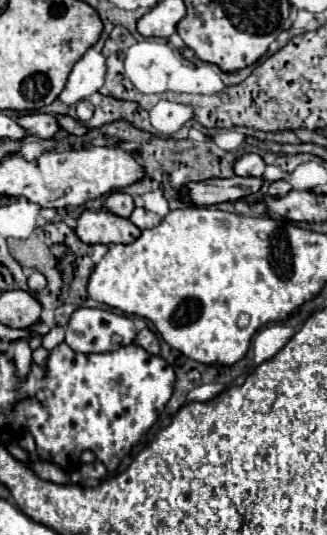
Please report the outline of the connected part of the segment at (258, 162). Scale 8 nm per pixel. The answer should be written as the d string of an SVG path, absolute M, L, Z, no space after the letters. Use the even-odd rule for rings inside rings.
M251 153L251 155L243 155L241 159L237 159L233 171L239 177L261 177L265 171L265 163L259 155Z

